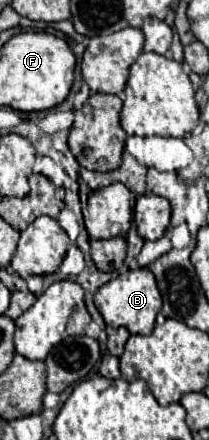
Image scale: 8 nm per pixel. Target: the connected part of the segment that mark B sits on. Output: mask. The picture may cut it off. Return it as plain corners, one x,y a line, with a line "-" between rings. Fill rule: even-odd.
147,268
129,270
119,274
115,280
109,280
95,292
95,306
101,312
103,320
111,328
127,328
131,334
151,334
155,318
161,310
161,294
155,284
155,276

